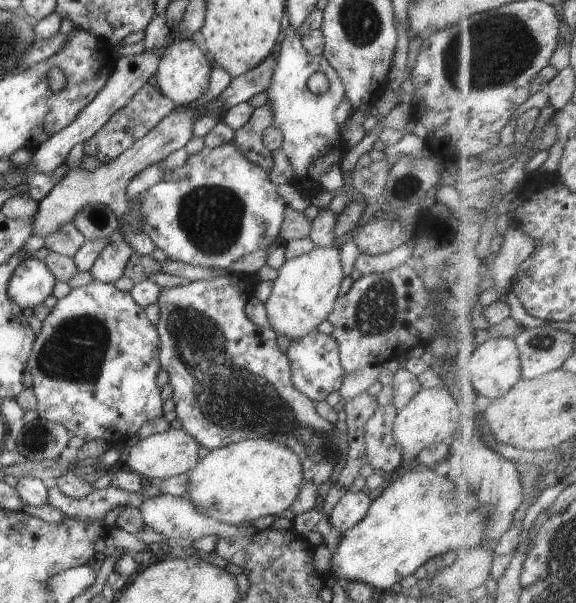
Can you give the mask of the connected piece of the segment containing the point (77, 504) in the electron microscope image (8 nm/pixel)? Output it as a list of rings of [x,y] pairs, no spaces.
[[[55,485],[47,490],[47,502],[50,506],[54,506],[57,510],[60,510],[62,514],[66,517],[74,517],[76,520],[82,520],[86,523],[96,523],[98,522],[102,525],[103,529],[105,525],[103,524],[104,516],[107,512],[110,512],[115,506],[120,507],[137,507],[142,502],[143,496],[135,492],[126,492],[126,490],[120,490],[115,486],[108,485],[103,489],[93,489],[93,491],[86,495],[80,500],[72,500],[70,497],[64,496],[59,488]]]

